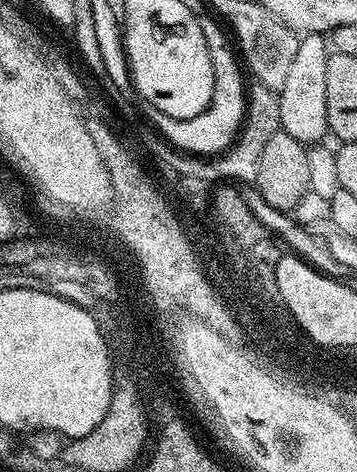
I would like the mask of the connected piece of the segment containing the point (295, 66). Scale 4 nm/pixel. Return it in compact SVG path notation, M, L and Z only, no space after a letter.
M303 34L298 40L296 58L292 61L292 69L288 69L288 77L278 92L280 101L280 121L282 130L296 137L296 141L307 145L318 145L327 138L326 106L328 105L328 43L321 34Z

